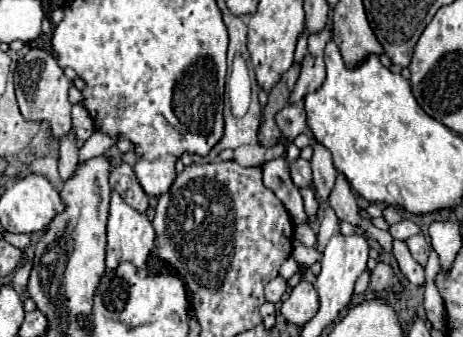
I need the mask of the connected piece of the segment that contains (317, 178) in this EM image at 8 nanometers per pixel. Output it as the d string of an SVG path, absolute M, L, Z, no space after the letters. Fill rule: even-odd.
M310 136L310 140L312 140L312 148L314 148L314 156L310 160L312 172L314 172L314 190L322 200L328 200L328 194L336 180L336 168L332 164L330 150L324 148L320 142L316 142L314 136Z

